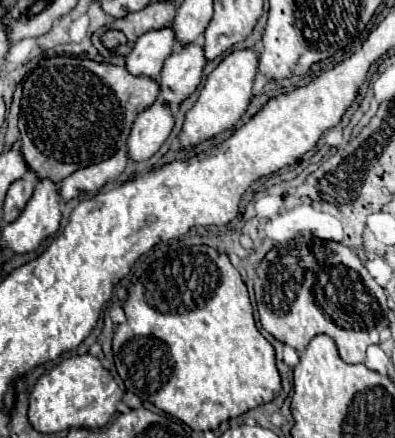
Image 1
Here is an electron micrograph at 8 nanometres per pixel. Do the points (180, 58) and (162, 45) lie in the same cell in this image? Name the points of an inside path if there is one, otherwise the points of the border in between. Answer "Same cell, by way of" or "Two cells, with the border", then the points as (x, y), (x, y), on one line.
Two cells, with the border (158, 79), (166, 58), (172, 54), (178, 44)

